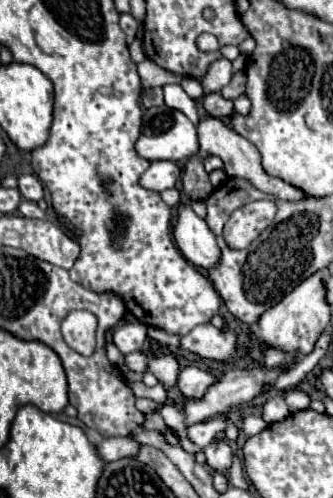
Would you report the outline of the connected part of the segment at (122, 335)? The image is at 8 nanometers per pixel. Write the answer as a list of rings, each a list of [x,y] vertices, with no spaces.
[[[123,323],[113,333],[113,343],[119,347],[123,355],[133,351],[141,351],[147,339],[147,327],[143,323]]]

